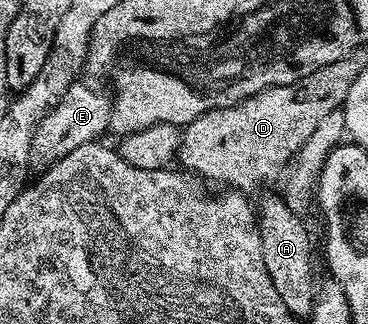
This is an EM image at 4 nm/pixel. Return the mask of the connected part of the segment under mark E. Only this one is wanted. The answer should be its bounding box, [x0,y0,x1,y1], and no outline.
[30,83,113,167]

